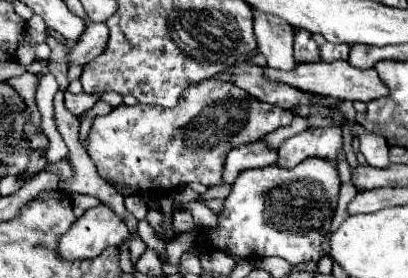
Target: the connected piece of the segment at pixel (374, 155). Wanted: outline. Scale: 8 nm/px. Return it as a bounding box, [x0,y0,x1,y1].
[352,125,390,169]

